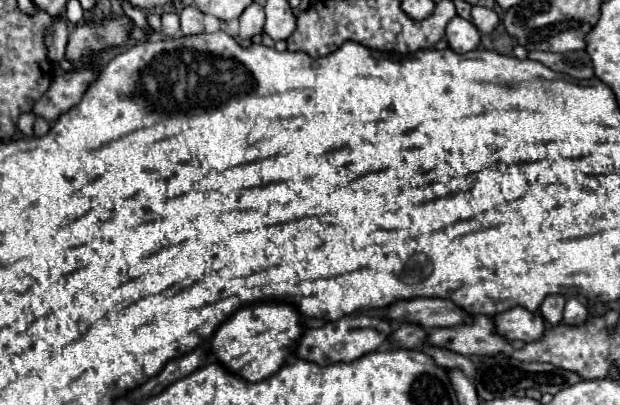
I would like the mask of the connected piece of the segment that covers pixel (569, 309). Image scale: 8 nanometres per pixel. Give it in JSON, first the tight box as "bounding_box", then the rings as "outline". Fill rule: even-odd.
{"bounding_box":[564,298,588,326],"outline":[[[568,298],[564,306],[564,324],[580,326],[588,316],[588,310],[584,304],[580,304],[576,298]]]}

